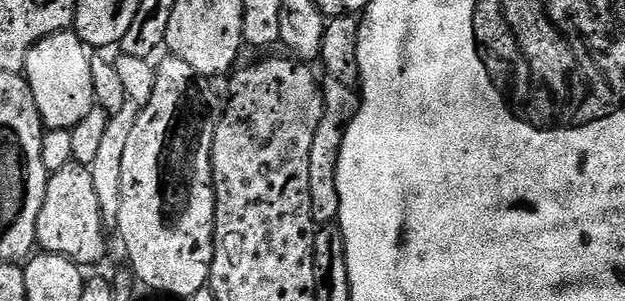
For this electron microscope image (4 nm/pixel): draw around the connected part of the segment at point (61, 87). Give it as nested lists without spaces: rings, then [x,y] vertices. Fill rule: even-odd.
[[[66,30],[43,38],[27,54],[23,75],[29,83],[35,106],[41,115],[42,125],[46,129],[73,129],[83,122],[95,106],[91,66],[93,61],[87,51],[87,45],[79,39],[76,32]]]

